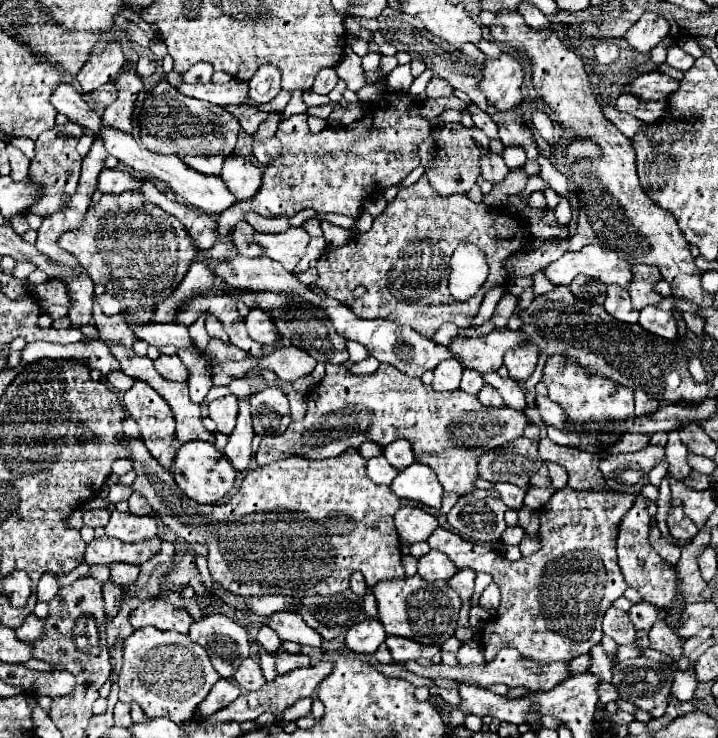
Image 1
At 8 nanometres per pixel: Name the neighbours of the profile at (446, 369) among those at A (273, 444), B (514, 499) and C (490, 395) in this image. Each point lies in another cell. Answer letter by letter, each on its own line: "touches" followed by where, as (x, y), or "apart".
A: touches (443, 391)
B: apart
C: apart

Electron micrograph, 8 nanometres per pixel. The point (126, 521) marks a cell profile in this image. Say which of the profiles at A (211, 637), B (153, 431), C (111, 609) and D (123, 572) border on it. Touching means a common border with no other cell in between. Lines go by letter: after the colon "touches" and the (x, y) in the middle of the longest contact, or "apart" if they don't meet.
A: apart
B: apart
C: apart
D: apart

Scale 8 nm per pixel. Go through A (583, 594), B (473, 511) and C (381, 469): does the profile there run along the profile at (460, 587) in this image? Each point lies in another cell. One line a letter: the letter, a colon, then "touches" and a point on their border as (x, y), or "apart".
A: touches (468, 569)
B: apart
C: apart

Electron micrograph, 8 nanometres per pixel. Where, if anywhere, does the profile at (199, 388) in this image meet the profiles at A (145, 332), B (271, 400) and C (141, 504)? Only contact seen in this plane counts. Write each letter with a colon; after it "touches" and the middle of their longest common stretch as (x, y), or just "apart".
A: touches (186, 348)
B: apart
C: apart

